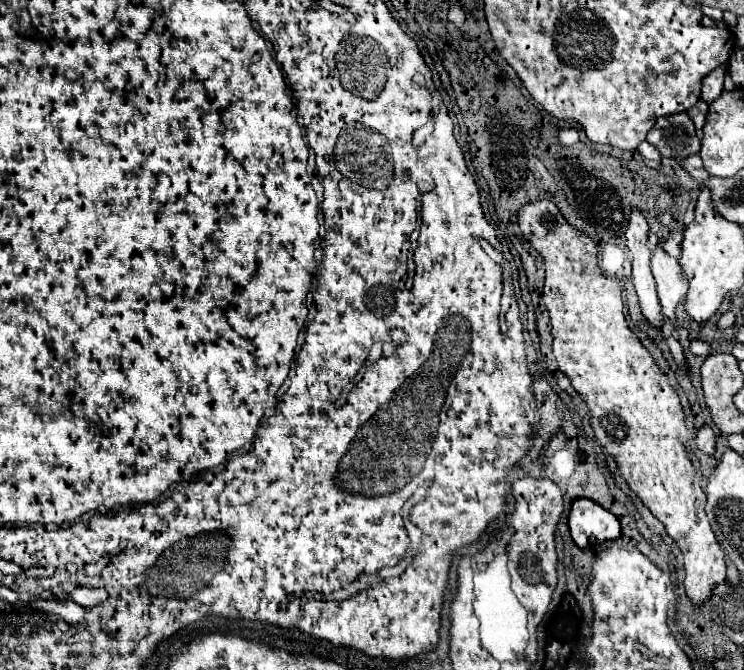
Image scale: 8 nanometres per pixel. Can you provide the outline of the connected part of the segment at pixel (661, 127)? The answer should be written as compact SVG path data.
M687 112L657 118L653 130L647 134L647 140L659 148L661 156L669 158L687 158L701 150L701 142L695 134L695 124Z

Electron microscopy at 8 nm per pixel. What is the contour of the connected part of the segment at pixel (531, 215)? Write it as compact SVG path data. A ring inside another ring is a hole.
M539 200L521 206L521 210L517 212L517 224L523 236L545 260L543 300L551 316L553 354L557 358L559 370L571 378L573 388L587 400L593 416L591 422L595 436L605 452L615 456L619 470L623 472L631 490L643 500L653 516L657 516L665 524L667 534L681 548L687 572L685 592L695 604L701 604L711 594L711 588L725 580L725 554L705 516L705 490L701 486L703 476L699 464L693 464L691 452L685 446L689 440L689 430L685 424L685 410L681 406L679 394L655 364L651 352L629 328L623 314L621 286L601 272L597 244L585 232L571 226L551 200Z

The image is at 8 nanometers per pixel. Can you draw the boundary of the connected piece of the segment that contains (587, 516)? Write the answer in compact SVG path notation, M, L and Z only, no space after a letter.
M579 498L571 504L569 532L573 542L581 548L593 548L605 540L621 538L621 524L615 514L609 514L603 506L593 500Z

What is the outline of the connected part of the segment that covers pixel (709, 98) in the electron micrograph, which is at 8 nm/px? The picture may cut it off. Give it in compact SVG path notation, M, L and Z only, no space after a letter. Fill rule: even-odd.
M717 66L711 74L707 74L703 78L703 90L701 90L701 98L705 102L713 102L721 92L723 92L723 80L725 80L725 72L727 72L727 66Z

